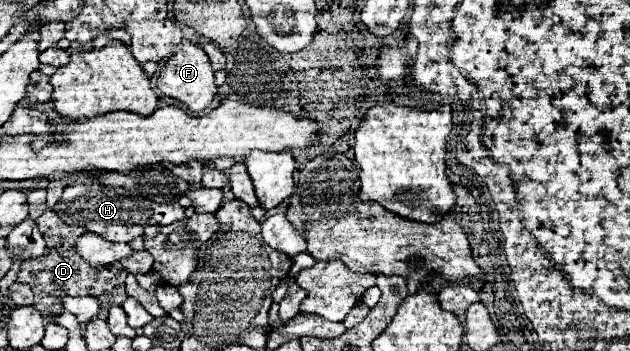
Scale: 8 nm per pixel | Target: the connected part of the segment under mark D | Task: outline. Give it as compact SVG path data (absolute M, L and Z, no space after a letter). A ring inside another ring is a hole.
M46 210L36 220L36 224L38 224L40 232L44 234L46 254L40 256L40 258L24 260L20 264L20 272L18 272L18 280L32 286L32 290L34 290L36 310L40 310L50 320L54 320L54 316L60 316L64 312L62 300L66 296L102 296L102 294L112 294L114 292L114 288L118 286L116 274L108 266L90 266L74 250L76 238L86 232L84 228L66 226L54 210Z

